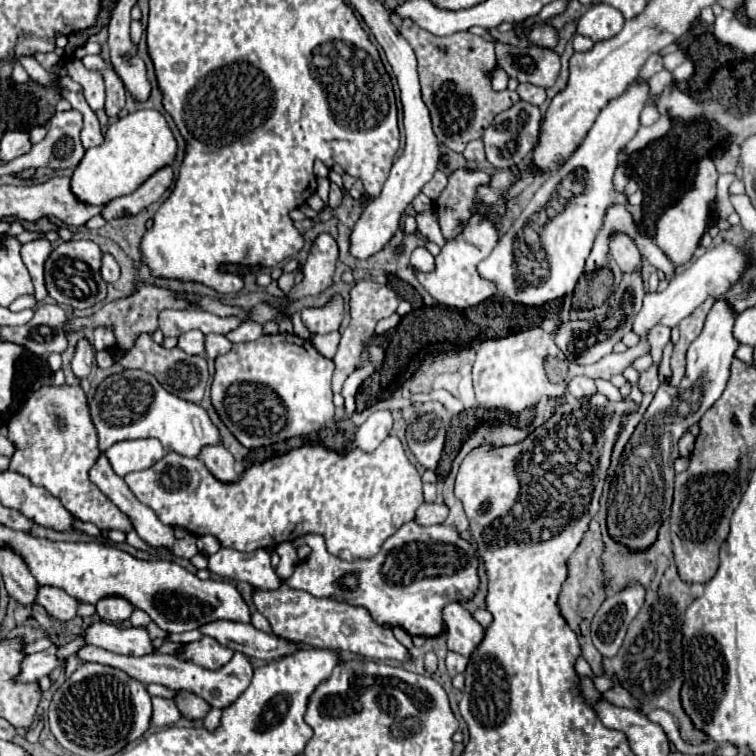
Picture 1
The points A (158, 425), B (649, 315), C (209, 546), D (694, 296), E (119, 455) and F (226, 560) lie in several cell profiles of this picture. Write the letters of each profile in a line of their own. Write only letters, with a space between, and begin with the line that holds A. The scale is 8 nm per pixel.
A
B D
C
E
F

